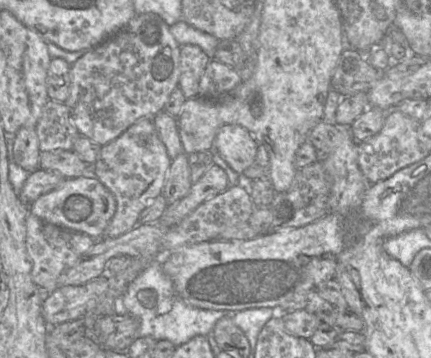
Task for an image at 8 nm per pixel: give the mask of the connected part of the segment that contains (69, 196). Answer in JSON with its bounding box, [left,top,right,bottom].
[29,175,116,240]

